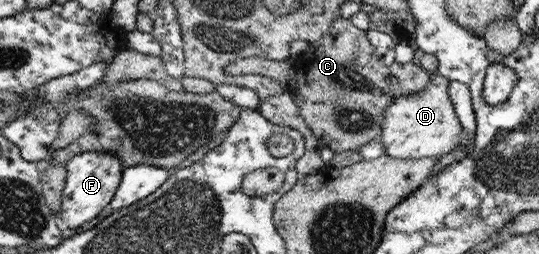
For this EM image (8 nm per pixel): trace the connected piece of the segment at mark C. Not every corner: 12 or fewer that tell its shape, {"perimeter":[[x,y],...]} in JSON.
{"perimeter":[[337,16],[300,58],[300,115],[320,146],[358,151],[428,70],[382,63]]}

